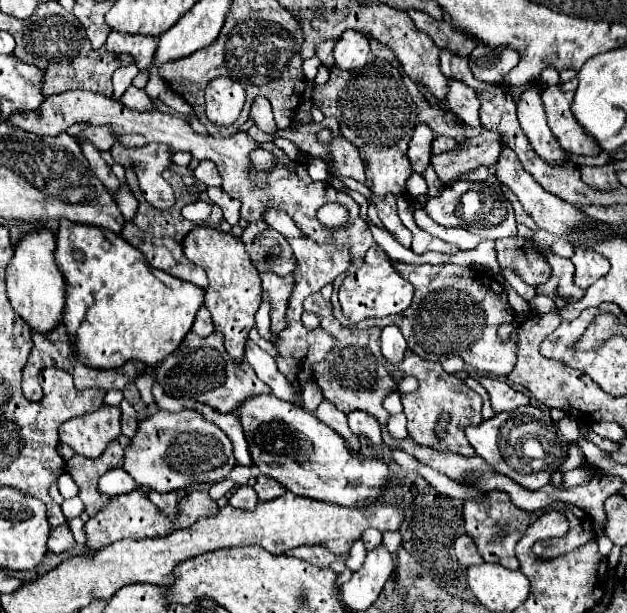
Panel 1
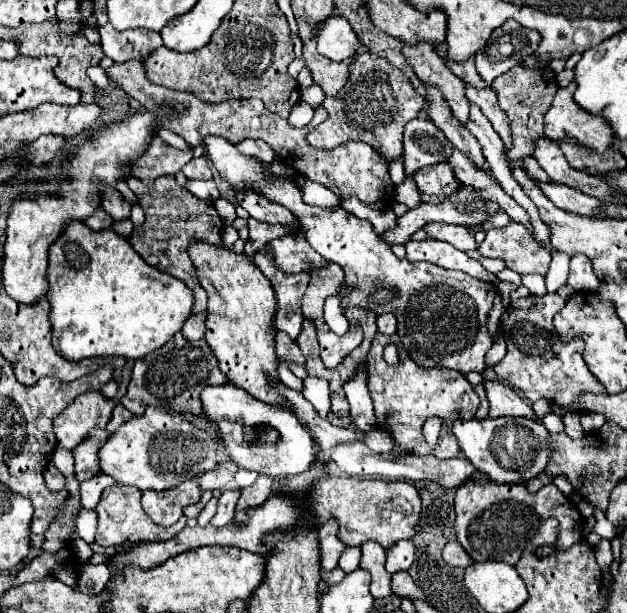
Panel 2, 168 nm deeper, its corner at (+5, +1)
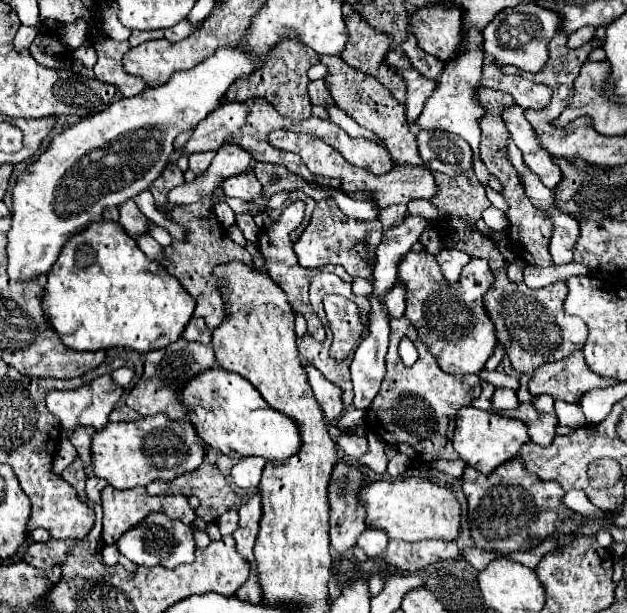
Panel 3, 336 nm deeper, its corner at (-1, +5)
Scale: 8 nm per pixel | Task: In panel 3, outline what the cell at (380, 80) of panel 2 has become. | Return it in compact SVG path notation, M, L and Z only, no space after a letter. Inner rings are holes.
M389 50L389 54L385 56L385 64L391 66L393 70L397 70L397 74L403 78L403 82L407 86L405 116L407 116L407 122L413 124L419 118L419 114L421 114L427 98L433 94L433 90L435 90L437 84L431 82L431 80L427 80L427 78L423 78L411 66L409 58L405 54L397 54L395 50Z

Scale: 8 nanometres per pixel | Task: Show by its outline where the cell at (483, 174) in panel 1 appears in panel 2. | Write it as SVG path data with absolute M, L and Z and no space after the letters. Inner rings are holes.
M427 86L427 110L435 125L445 134L451 144L463 152L477 166L483 166L482 150L477 139L461 124L449 110L443 94L435 86Z

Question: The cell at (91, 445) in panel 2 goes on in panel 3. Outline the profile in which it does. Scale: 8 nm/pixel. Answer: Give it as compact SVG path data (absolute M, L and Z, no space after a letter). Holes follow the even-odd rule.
M77 426L71 434L69 434L69 440L73 442L73 446L77 448L77 454L79 454L79 458L83 460L83 464L85 466L91 466L91 454L89 454L89 442L93 440L93 434L95 434L97 430L93 430L93 428L89 428L89 426Z

